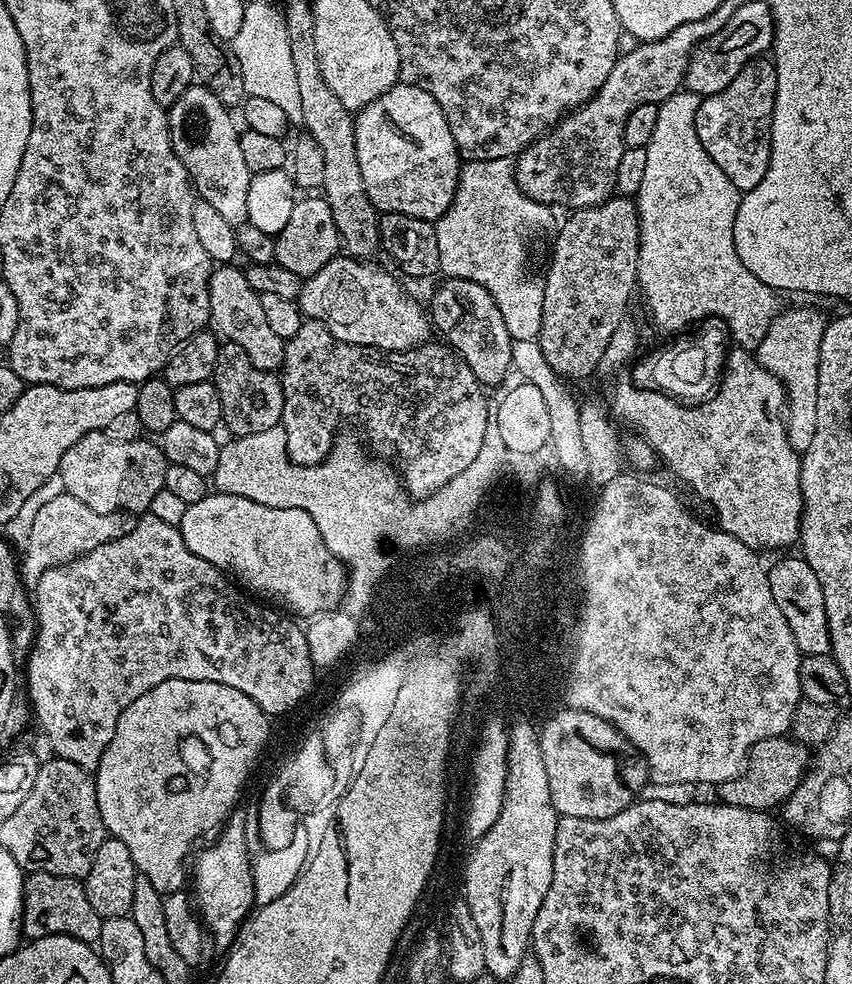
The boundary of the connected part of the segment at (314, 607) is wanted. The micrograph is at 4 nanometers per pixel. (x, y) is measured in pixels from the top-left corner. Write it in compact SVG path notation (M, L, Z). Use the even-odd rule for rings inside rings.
M213 491L183 511L178 527L188 549L227 570L245 589L265 592L288 604L289 613L301 612L304 618L341 607L340 599L346 596L346 565L327 548L314 518L306 510L275 508Z

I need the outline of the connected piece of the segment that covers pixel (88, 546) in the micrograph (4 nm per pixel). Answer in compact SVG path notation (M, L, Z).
M62 495L46 502L42 510L34 517L34 527L30 529L28 544L22 550L22 559L18 567L23 583L34 586L50 570L59 564L67 564L77 556L102 546L110 540L117 540L129 527L130 520L127 515L107 512L98 514L98 510L90 510L86 502L78 502L78 498Z

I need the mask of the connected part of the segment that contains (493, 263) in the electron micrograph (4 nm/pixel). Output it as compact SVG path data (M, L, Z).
M508 159L467 161L460 170L459 186L446 214L435 221L438 234L440 272L449 279L478 282L502 310L512 340L535 340L539 337L544 300L543 283L526 278L524 266L528 258L528 238L548 218L549 209L523 192L516 180L515 163Z

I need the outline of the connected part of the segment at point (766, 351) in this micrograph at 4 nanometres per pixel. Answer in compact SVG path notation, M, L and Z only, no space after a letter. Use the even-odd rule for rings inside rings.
M785 307L754 351L760 364L784 384L788 394L786 419L790 446L801 454L814 442L814 430L818 426L818 364L825 325L826 317L816 308Z

